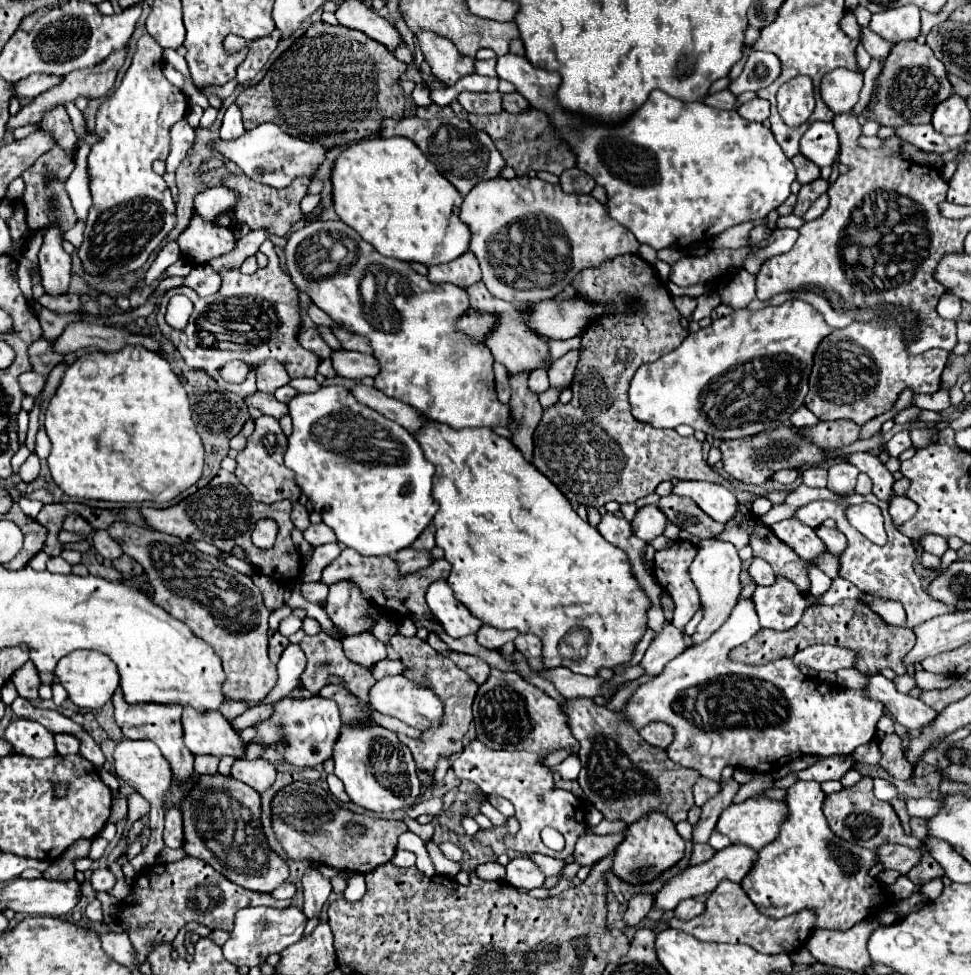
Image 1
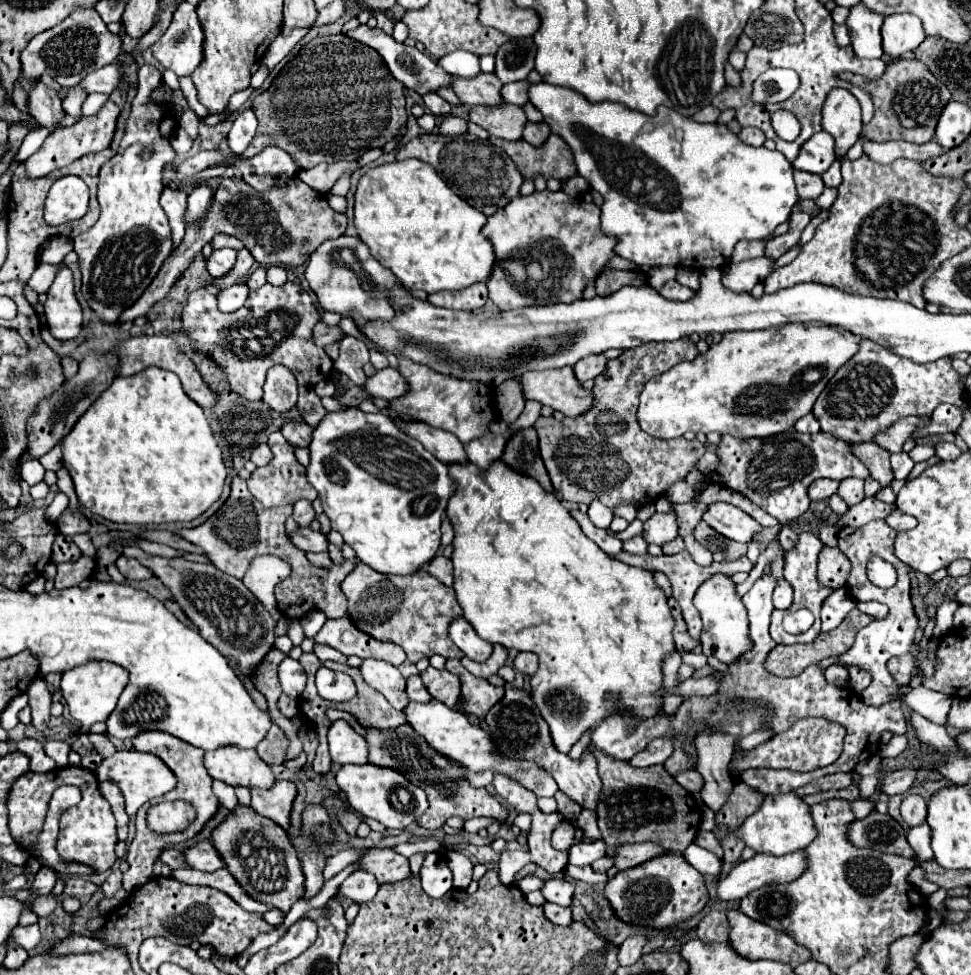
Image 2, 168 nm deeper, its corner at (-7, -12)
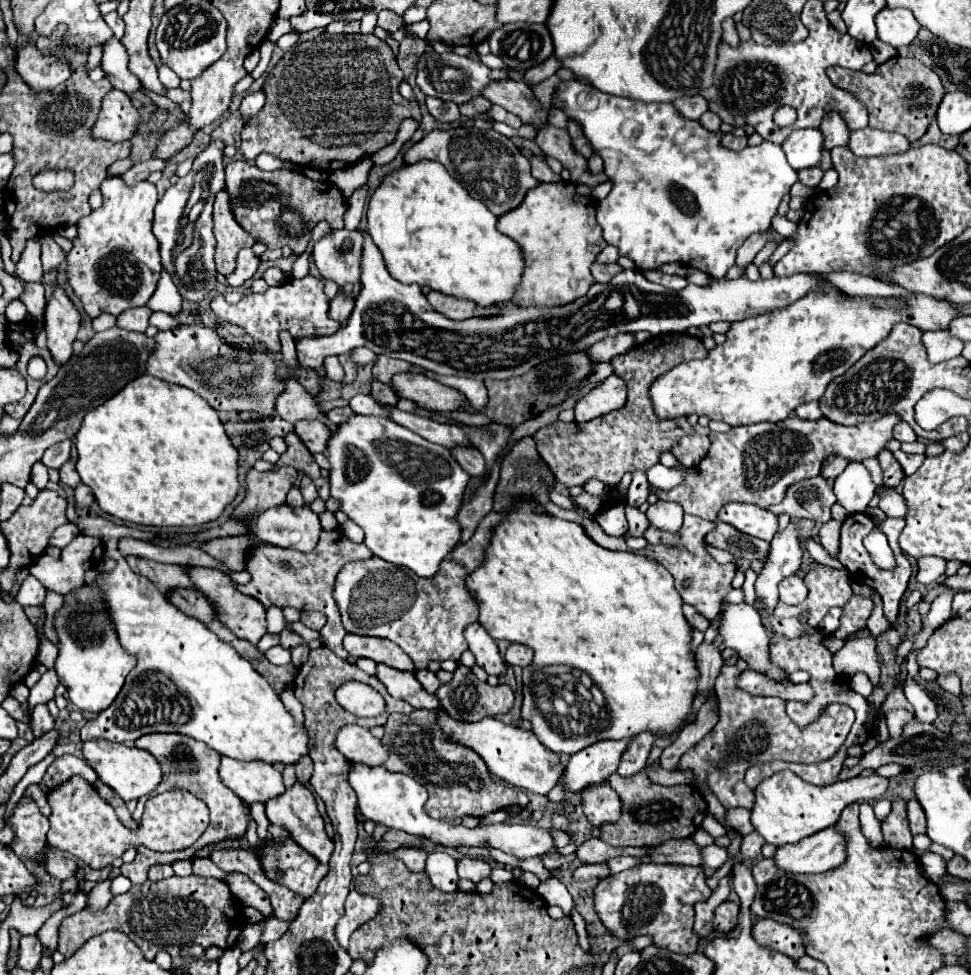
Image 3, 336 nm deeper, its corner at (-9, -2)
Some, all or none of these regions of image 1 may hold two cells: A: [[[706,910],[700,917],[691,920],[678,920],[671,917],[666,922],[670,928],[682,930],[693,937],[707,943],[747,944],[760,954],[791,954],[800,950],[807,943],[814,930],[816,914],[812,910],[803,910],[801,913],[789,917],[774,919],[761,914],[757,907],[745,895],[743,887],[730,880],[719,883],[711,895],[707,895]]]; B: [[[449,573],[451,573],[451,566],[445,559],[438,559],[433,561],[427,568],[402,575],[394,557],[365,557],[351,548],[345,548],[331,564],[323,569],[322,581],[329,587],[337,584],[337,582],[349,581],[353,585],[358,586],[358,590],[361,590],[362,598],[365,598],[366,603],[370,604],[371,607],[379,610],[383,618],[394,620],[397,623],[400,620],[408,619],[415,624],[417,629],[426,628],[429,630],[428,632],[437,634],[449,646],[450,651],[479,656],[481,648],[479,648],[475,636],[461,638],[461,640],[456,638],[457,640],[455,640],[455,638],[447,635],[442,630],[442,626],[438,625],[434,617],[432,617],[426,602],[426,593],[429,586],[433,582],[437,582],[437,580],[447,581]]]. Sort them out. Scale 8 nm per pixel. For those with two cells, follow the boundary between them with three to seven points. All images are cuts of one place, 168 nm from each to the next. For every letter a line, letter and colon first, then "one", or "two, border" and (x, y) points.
A: one
B: one

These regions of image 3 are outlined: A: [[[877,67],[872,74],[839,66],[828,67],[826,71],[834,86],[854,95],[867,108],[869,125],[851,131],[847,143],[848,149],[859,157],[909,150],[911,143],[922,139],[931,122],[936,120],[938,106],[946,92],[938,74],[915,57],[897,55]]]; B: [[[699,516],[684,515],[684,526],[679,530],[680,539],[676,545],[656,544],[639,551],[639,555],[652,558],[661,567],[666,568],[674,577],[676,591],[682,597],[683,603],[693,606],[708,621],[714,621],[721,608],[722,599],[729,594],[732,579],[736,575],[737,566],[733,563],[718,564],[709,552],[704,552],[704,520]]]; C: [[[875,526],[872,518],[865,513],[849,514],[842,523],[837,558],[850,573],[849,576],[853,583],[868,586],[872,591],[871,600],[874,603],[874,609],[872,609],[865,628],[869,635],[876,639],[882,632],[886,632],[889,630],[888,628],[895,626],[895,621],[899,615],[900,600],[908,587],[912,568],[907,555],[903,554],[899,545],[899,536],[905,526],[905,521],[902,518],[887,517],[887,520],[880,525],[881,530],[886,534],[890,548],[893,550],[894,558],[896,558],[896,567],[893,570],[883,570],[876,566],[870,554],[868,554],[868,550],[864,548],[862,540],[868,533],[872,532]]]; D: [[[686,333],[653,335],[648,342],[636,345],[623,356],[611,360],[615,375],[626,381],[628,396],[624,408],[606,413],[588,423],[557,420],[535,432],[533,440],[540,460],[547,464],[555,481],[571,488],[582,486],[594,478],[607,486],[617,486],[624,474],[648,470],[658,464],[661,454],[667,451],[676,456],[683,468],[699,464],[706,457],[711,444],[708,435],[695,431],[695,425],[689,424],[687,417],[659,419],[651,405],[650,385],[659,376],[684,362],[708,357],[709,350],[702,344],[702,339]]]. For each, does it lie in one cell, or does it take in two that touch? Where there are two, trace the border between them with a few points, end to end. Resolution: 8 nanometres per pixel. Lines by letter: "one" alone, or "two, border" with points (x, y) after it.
A: two, border (869, 125), (887, 131), (897, 131), (911, 142)
B: one
C: two, border (872, 591), (874, 590), (882, 600), (882, 614), (892, 625)
D: two, border (694, 432), (684, 434), (672, 446), (671, 450)

